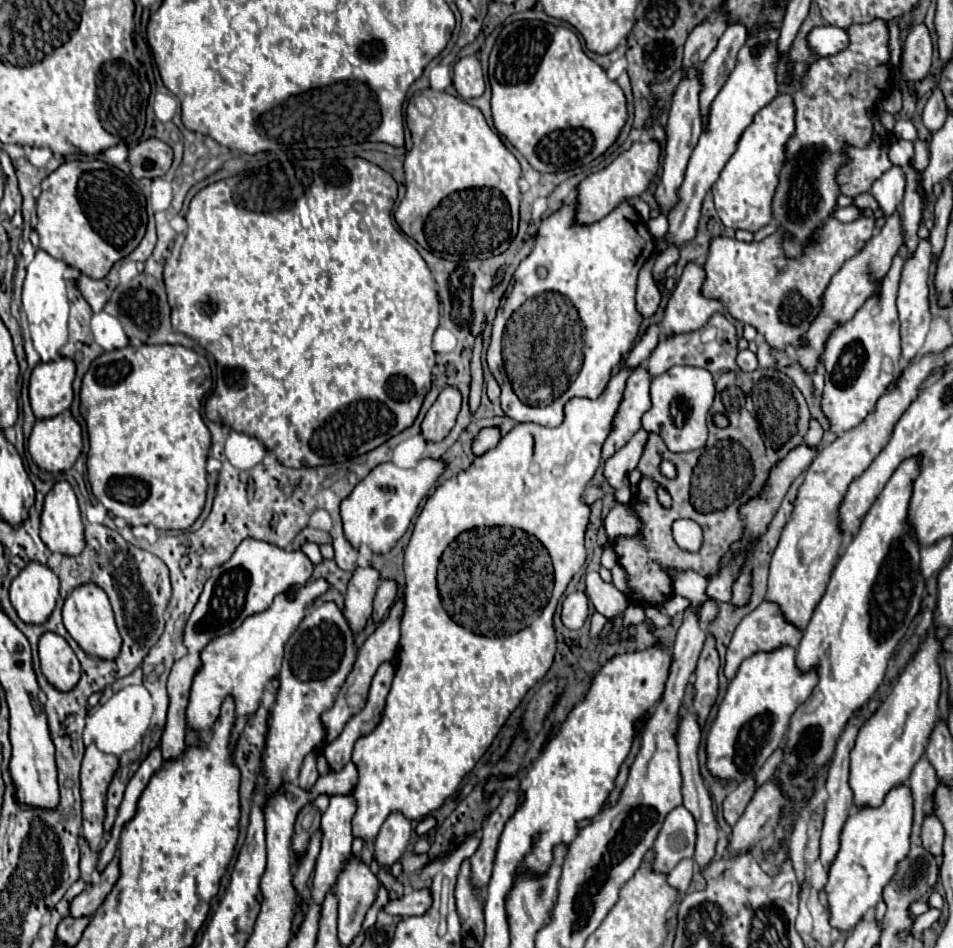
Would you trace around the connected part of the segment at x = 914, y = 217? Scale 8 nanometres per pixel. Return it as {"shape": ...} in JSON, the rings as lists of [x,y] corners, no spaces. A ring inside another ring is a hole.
{"shape":[[[907,167],[907,187],[905,187],[905,199],[901,207],[901,217],[903,217],[903,237],[905,237],[905,247],[907,247],[907,259],[915,253],[919,245],[917,229],[921,225],[921,207],[923,201],[917,193],[917,181],[919,173],[915,173],[911,167]]]}

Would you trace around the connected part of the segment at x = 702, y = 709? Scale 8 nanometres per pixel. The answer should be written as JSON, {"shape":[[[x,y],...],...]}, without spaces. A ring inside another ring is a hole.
{"shape":[[[709,633],[703,653],[697,663],[695,671],[695,699],[693,699],[693,709],[699,717],[699,723],[703,725],[715,699],[717,699],[717,671],[719,671],[719,653],[715,647],[715,637]]]}

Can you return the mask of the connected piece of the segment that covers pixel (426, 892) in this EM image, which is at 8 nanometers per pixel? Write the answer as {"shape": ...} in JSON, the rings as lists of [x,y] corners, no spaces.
{"shape":[[[431,887],[425,889],[417,889],[411,891],[409,895],[397,899],[397,901],[389,901],[389,905],[385,907],[385,913],[397,915],[397,917],[409,917],[409,915],[425,915],[431,909]]]}

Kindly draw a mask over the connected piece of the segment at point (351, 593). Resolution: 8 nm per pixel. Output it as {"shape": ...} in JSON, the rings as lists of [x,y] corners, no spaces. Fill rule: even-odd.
{"shape":[[[373,565],[357,567],[349,579],[349,589],[345,595],[345,617],[355,633],[363,629],[373,611],[373,597],[381,583],[381,575]]]}

